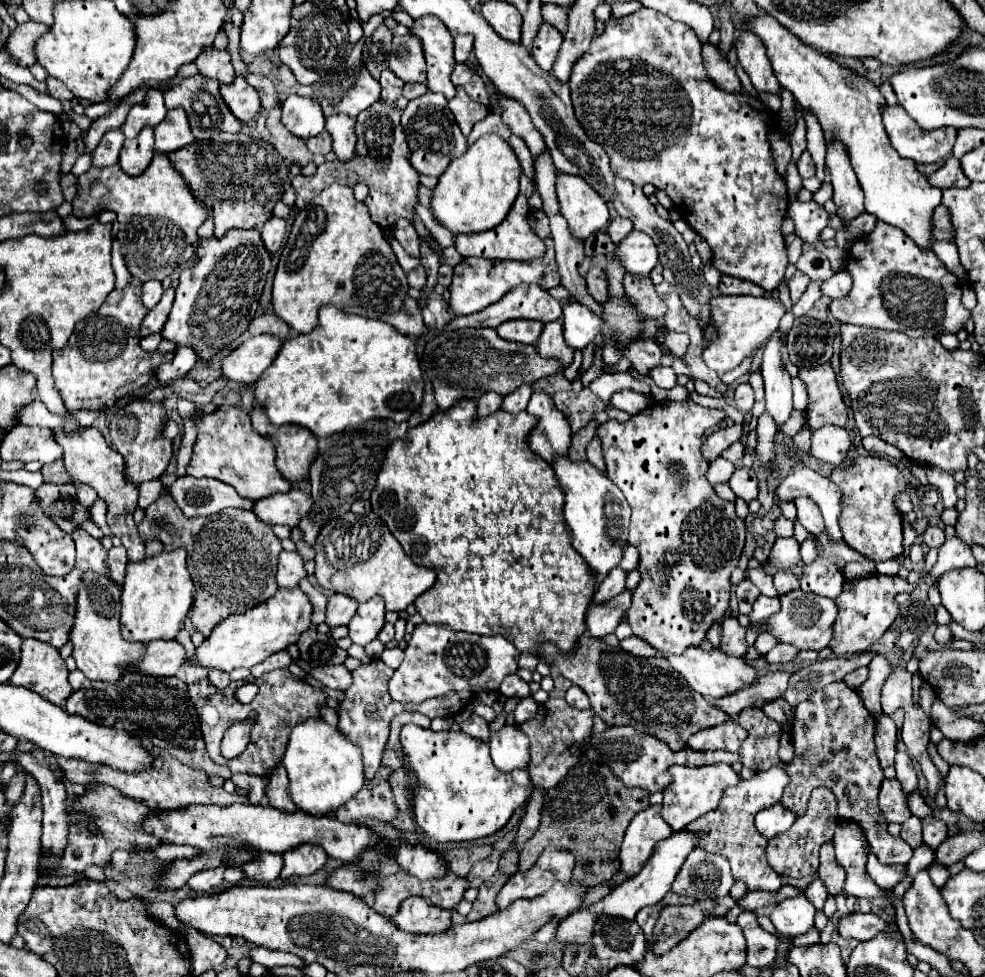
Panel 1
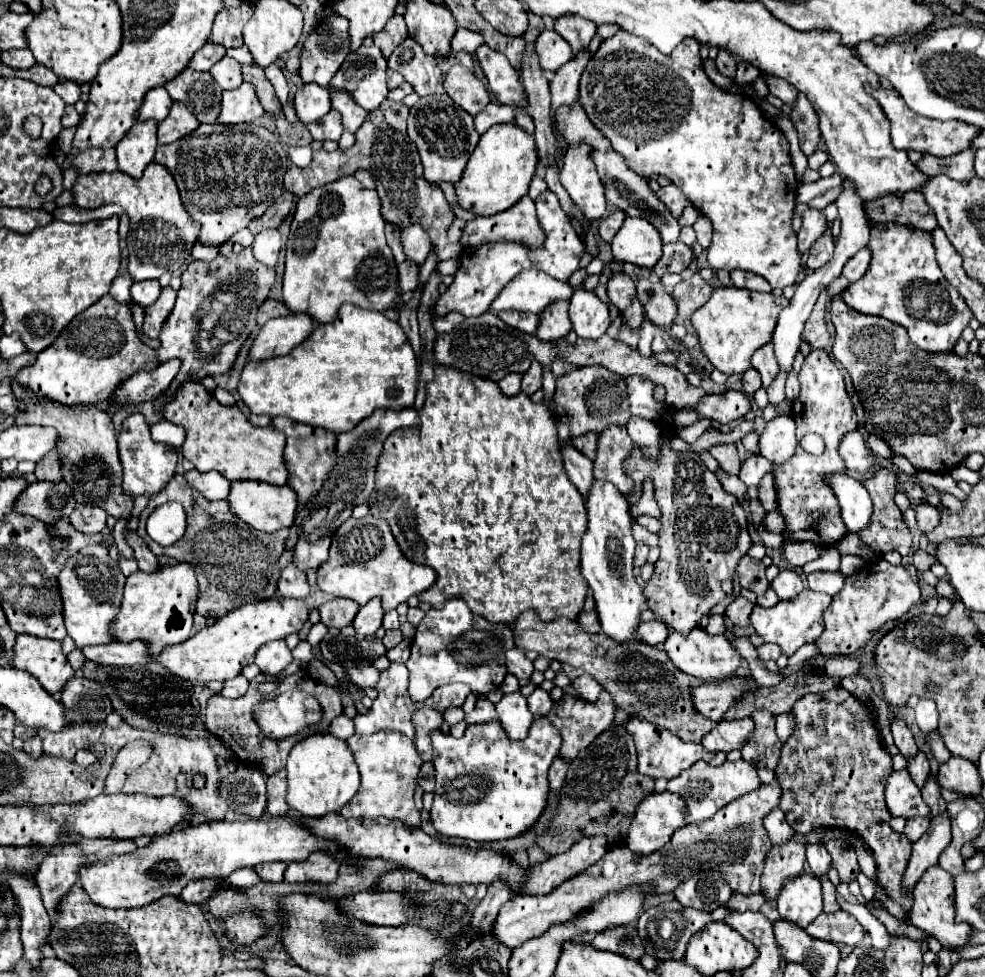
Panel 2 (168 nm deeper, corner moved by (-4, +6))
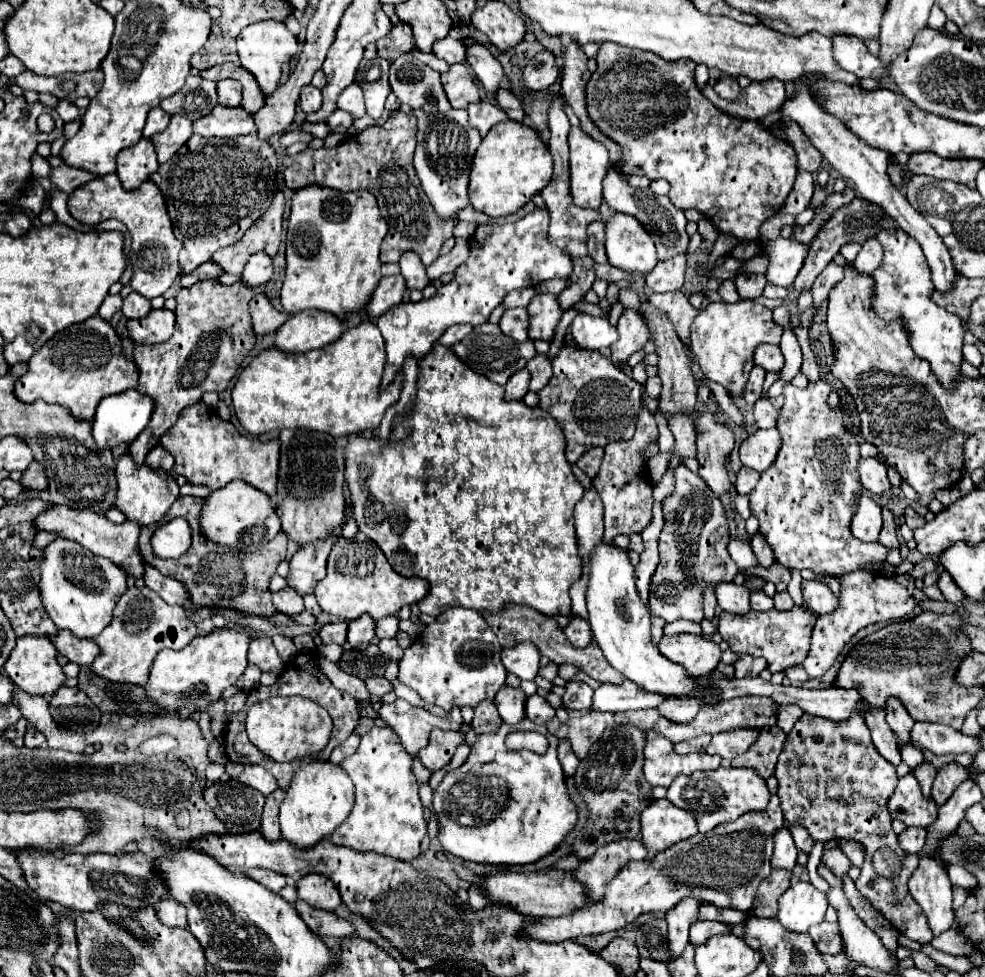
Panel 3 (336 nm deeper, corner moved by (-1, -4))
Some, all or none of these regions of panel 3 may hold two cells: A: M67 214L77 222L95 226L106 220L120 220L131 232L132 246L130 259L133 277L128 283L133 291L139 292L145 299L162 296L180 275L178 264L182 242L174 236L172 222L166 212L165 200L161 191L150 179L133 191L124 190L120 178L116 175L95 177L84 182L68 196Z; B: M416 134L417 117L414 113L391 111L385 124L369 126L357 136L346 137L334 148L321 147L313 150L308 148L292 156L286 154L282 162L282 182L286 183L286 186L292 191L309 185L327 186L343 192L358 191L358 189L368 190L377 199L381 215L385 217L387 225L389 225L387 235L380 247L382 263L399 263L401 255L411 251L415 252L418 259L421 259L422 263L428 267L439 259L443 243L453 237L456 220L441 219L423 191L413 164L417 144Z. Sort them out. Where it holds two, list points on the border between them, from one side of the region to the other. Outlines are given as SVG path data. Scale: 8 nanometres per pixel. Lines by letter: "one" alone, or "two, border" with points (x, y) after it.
A: one
B: one

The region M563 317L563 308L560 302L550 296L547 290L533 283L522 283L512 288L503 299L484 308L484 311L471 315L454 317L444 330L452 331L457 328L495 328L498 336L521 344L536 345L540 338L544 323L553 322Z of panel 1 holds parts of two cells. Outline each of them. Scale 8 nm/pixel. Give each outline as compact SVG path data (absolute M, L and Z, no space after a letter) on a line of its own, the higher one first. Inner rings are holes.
M522 283L519 287L512 288L503 299L498 300L494 304L484 308L484 311L475 312L471 315L454 317L452 321L446 325L444 330L452 331L457 328L496 328L503 322L508 320L537 320L539 322L547 323L559 320L563 317L563 308L560 302L550 296L547 290L543 290L541 286L533 283Z
M508 320L495 328L498 336L521 344L536 345L540 338L544 323L537 320Z

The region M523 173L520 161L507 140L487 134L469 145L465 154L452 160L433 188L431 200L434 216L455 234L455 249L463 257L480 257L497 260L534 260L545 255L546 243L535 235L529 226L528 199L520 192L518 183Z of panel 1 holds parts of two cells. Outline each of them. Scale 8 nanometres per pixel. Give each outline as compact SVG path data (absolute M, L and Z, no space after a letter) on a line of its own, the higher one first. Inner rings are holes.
M484 135L478 138L474 144L469 145L465 154L452 160L444 174L437 178L438 184L433 188L431 200L432 212L439 222L455 235L491 230L504 221L514 201L516 201L520 192L518 183L522 173L520 161L507 140L501 139L501 136L498 135Z
M519 193L504 221L488 231L455 235L455 249L463 257L521 261L543 257L547 249L546 243L541 236L535 235L534 231L531 231L528 207L528 199Z

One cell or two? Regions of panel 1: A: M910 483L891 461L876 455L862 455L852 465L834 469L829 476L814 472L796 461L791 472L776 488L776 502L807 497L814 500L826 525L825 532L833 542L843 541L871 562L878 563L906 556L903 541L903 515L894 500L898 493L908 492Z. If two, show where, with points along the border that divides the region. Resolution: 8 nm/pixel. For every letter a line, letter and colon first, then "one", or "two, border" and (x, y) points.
A: two, border (828, 478), (838, 486), (842, 494), (842, 506), (838, 523), (843, 540)

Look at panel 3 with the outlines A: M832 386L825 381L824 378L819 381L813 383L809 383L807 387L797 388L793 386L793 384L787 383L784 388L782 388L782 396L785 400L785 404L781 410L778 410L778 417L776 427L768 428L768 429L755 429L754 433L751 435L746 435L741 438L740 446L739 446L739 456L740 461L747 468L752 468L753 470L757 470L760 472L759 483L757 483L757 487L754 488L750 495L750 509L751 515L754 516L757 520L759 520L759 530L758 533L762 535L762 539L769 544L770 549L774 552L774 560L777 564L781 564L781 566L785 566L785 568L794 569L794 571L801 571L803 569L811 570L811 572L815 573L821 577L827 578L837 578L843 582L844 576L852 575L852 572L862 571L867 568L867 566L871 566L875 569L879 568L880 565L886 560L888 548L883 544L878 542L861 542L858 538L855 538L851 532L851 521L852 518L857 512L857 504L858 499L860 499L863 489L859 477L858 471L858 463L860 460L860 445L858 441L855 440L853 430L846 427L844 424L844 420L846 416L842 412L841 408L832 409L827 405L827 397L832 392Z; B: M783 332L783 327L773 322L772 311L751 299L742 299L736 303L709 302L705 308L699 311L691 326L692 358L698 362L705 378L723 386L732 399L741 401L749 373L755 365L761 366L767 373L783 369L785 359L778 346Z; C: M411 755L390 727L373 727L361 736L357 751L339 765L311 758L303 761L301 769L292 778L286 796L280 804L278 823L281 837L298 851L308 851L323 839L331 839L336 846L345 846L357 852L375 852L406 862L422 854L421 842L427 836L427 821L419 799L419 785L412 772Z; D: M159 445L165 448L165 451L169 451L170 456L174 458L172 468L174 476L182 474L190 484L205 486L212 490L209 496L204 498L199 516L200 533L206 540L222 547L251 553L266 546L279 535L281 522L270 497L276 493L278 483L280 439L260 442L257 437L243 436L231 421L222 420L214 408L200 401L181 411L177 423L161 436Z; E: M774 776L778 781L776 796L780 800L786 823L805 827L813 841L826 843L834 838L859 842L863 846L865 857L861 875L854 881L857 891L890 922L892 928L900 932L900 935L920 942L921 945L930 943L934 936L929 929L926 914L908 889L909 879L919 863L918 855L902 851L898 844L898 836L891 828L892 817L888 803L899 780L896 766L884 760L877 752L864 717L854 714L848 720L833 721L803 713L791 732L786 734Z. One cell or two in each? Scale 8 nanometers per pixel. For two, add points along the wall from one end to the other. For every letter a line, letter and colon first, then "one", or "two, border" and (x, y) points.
A: two, border (776, 427), (780, 436), (780, 446), (772, 462), (760, 473)
B: two, border (777, 345), (766, 342), (760, 343), (753, 350), (755, 364)
C: two, border (339, 765), (352, 782), (354, 802), (348, 816), (332, 832), (330, 837)
D: two, border (212, 490), (223, 486), (231, 480), (241, 479), (270, 496)
E: one

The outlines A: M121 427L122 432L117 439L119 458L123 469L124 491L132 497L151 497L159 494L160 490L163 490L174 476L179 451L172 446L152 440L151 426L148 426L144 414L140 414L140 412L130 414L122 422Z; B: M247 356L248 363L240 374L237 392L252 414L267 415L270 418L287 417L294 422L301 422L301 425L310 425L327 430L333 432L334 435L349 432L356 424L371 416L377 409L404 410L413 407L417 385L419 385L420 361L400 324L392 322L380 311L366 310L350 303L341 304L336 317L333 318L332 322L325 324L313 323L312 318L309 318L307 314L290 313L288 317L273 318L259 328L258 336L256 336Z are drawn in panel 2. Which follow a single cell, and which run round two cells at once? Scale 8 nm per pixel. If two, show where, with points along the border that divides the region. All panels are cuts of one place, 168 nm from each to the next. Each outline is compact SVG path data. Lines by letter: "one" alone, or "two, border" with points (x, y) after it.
A: one
B: two, border (316, 324), (311, 334), (305, 337), (288, 353), (271, 357), (258, 363), (248, 363)

